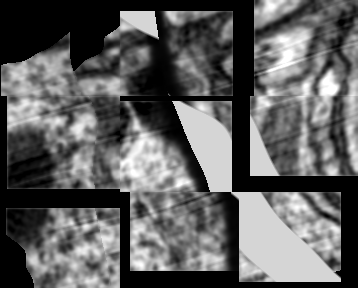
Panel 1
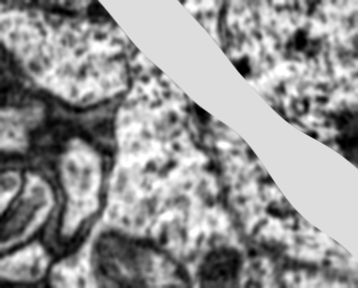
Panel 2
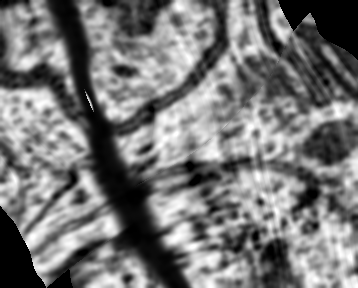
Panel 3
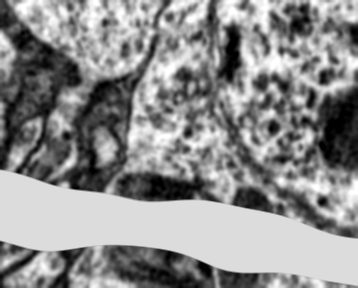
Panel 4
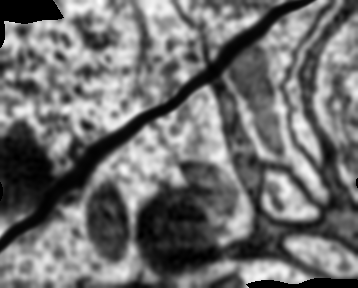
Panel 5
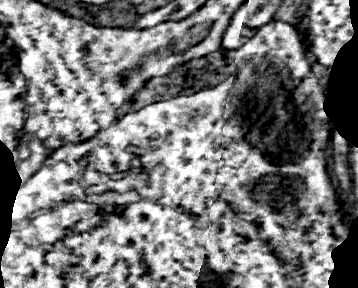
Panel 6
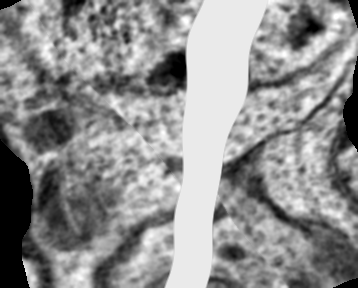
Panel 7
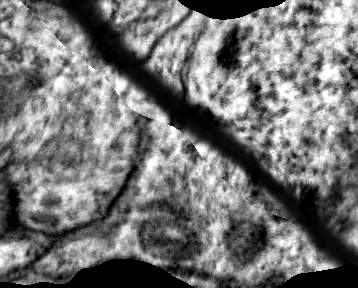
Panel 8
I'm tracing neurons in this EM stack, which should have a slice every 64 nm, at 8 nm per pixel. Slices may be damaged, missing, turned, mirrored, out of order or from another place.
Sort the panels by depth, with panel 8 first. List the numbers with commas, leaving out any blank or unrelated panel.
8, 3, 7, 2, 4, 6, 5, 1

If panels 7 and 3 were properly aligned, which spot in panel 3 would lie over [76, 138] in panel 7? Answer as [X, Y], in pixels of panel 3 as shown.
[297, 139]

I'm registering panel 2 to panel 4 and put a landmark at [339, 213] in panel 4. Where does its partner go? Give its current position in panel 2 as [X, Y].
[321, 249]

